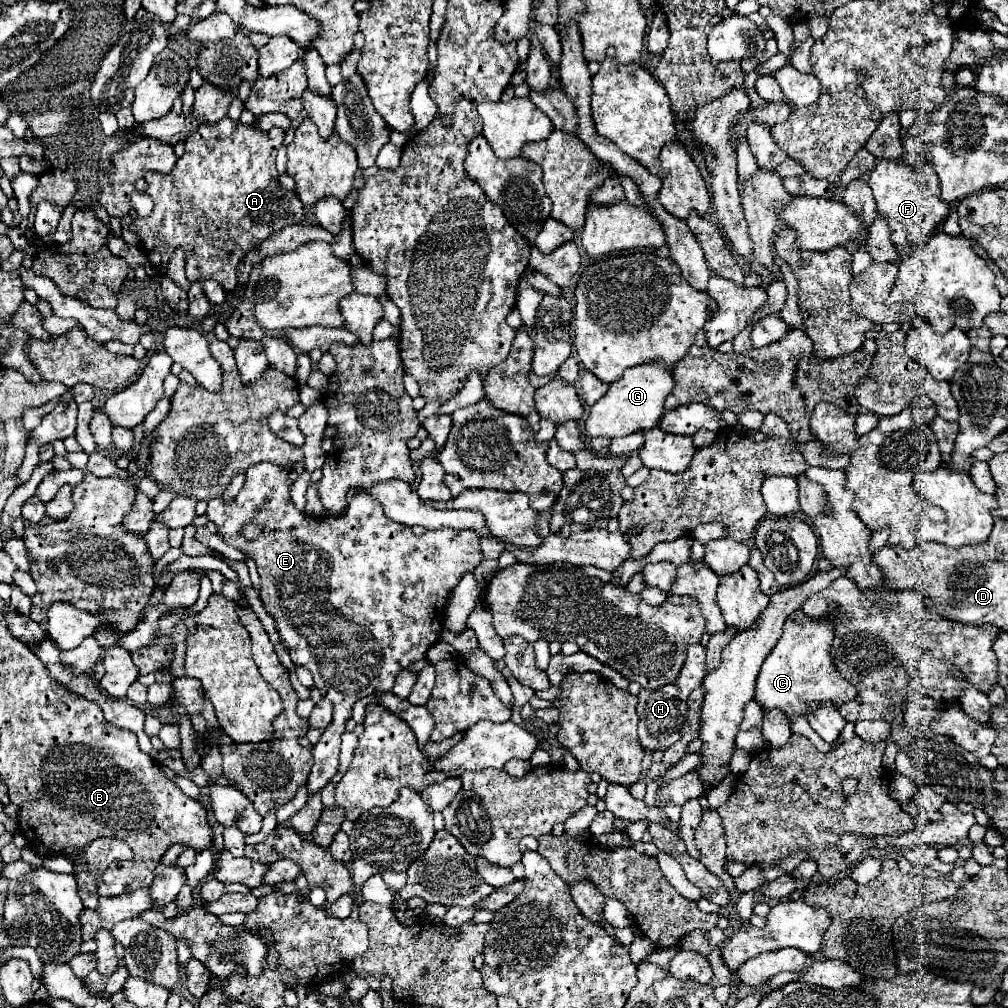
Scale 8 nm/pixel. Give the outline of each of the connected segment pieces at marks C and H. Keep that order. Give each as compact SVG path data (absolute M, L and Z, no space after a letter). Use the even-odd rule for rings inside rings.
M832 605L832 613L812 619L804 615L802 609L794 611L788 621L784 623L784 633L774 645L772 653L762 663L758 681L756 681L756 701L762 705L764 711L778 707L782 709L790 719L796 719L798 715L806 713L806 705L816 701L834 701L836 707L840 707L846 701L852 701L856 697L856 689L850 681L844 679L844 675L836 669L834 659L830 655L832 639L836 631L834 615L838 611L838 605Z
M676 685L642 689L638 695L638 737L642 747L658 751L676 743L684 713L686 703L678 697Z

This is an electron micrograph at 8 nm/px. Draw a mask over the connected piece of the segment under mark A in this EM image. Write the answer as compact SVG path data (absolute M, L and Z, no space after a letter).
M230 117L220 119L216 125L202 125L192 137L186 139L186 151L178 159L176 167L170 173L146 173L148 195L154 201L154 211L146 219L132 221L130 229L140 237L148 261L164 275L166 263L176 247L182 247L186 253L186 277L188 281L196 279L216 279L228 293L238 285L238 265L244 257L258 249L274 231L284 229L302 221L302 201L296 193L286 191L278 181L276 171L276 153L284 141L282 129L260 131L258 127L232 121Z

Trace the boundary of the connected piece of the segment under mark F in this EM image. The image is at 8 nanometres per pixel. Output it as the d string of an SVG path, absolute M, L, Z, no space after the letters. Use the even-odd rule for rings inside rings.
M880 159L870 177L868 183L872 187L878 213L888 221L890 227L890 239L894 245L904 247L910 243L926 243L934 233L936 225L948 217L948 203L940 199L938 191L938 179L934 171L918 171L908 165L902 165L900 161Z

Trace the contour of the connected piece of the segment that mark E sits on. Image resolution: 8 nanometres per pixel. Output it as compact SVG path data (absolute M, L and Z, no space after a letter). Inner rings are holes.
M256 463L256 465L250 465L246 469L246 481L244 481L244 487L240 489L240 493L236 495L236 499L232 503L226 503L222 497L214 497L208 501L208 519L214 521L222 533L222 539L240 549L242 553L246 553L248 557L252 557L258 565L258 575L260 575L260 599L266 607L266 611L274 617L276 621L276 631L278 635L282 637L284 645L290 649L290 657L296 665L302 665L306 667L312 677L314 677L314 685L320 689L322 697L328 697L334 705L334 719L332 723L324 729L320 741L314 745L312 749L312 755L314 755L314 765L312 765L312 771L310 771L310 777L308 777L308 795L314 795L318 793L336 773L338 773L338 755L340 755L340 735L344 733L344 723L346 719L350 719L350 711L352 711L352 705L360 699L360 697L366 697L374 691L390 691L392 685L394 685L394 679L396 675L408 667L408 663L412 661L418 661L418 659L424 659L426 657L426 651L432 643L438 641L438 635L440 635L440 629L442 629L442 621L444 621L444 611L446 609L446 601L448 601L448 593L452 591L452 585L456 585L456 581L460 579L460 573L468 573L468 571L474 571L478 567L478 563L482 561L482 555L480 555L480 549L478 549L478 537L476 533L468 533L468 531L460 531L460 529L438 529L438 531L426 531L422 535L414 535L410 527L402 525L402 523L396 523L392 519L388 519L380 507L380 503L366 491L360 491L348 505L346 513L340 515L340 517L310 517L306 515L304 511L296 509L296 505L292 503L290 499L290 473L278 465L272 465L272 463ZM246 521L256 521L264 533L256 539L256 541L248 541L242 537L240 529Z

